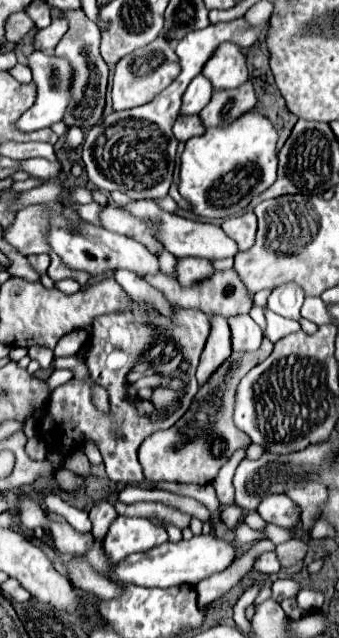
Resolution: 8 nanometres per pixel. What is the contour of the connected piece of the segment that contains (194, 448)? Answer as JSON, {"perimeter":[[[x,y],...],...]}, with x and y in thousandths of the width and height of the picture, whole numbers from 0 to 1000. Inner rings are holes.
{"perimeter":[[[779,530],[773,542],[749,555],[690,555],[631,583],[631,592],[608,605],[590,605],[560,643],[501,671],[454,677],[407,705],[407,718],[431,752],[442,755],[531,755],[531,759],[614,759],[637,749],[643,737],[673,724],[690,705],[732,699],[737,687],[690,668],[690,618],[714,589],[755,571],[785,564],[802,552],[802,536]]]}

